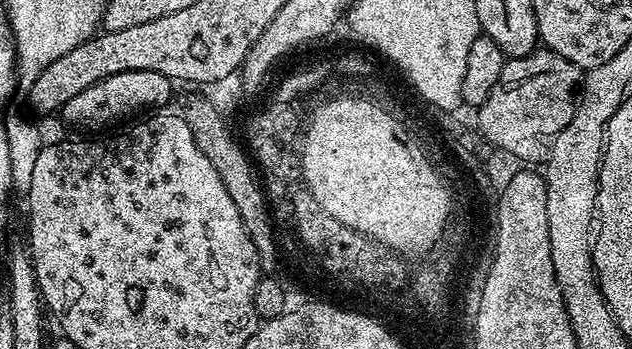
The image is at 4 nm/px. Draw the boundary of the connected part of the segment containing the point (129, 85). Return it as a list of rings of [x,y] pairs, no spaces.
[[[123,71],[119,75],[111,75],[87,87],[87,91],[79,91],[79,95],[75,95],[65,105],[63,116],[67,124],[74,125],[77,129],[101,131],[104,130],[101,129],[104,125],[109,125],[120,117],[129,117],[140,109],[153,111],[158,107],[168,106],[165,104],[168,103],[173,88],[175,85],[170,78],[159,75],[155,71]]]

